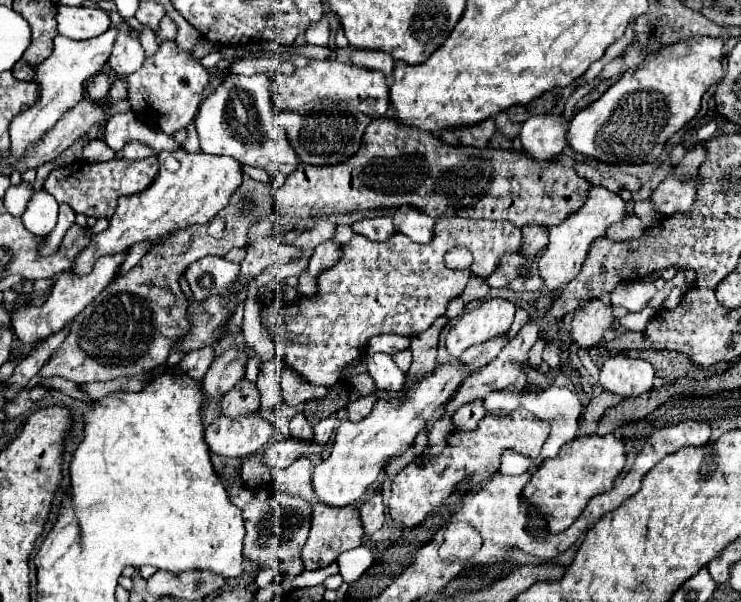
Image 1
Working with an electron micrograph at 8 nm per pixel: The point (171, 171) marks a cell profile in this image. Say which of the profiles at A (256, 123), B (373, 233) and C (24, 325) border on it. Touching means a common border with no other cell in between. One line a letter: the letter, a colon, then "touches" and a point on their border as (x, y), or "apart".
A: touches (222, 154)
B: apart
C: touches (95, 261)

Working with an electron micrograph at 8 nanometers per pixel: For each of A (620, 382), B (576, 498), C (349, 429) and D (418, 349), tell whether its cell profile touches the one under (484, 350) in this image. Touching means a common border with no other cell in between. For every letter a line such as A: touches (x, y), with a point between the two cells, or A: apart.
A: apart
B: apart
C: touches (462, 362)
D: apart

